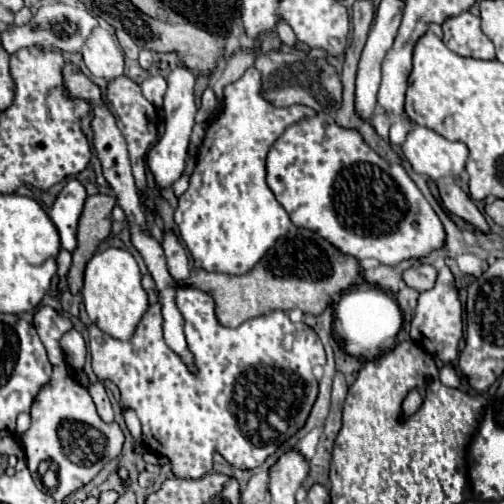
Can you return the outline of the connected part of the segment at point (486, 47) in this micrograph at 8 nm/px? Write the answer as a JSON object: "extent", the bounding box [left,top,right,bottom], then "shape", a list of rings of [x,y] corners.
{"extent":[442,12,494,60],"shape":[[[462,12],[454,18],[448,18],[442,24],[444,44],[458,56],[494,60],[494,44],[482,34],[480,18],[472,12]]]}

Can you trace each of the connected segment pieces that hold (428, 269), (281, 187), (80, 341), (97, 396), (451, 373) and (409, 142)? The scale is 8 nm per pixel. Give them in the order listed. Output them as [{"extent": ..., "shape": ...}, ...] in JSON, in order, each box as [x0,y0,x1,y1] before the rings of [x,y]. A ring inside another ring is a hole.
[{"extent":[404,264,436,292],"shape":[[[418,264],[418,266],[412,266],[404,272],[404,282],[418,290],[418,292],[426,292],[434,286],[436,282],[436,270],[430,266],[430,264]]]},{"extent":[268,114,446,264],"shape":[[[316,114],[290,126],[272,146],[268,160],[268,186],[298,228],[322,234],[344,254],[356,258],[378,258],[382,264],[400,264],[408,258],[424,258],[446,244],[446,232],[422,196],[418,186],[406,174],[402,164],[380,158],[356,130],[342,130],[330,114]]]},{"extent":[62,330,86,370],"shape":[[[70,330],[68,334],[62,336],[62,350],[64,350],[64,356],[66,356],[66,362],[76,368],[76,370],[82,370],[84,362],[86,362],[86,342],[84,338],[80,336],[78,330]]]},{"extent":[90,382,114,422],"shape":[[[94,382],[90,384],[90,396],[98,408],[98,414],[104,422],[114,422],[114,414],[112,414],[112,406],[110,406],[110,400],[108,400],[108,394],[104,390],[104,384],[102,382]]]},{"extent":[440,366,460,388],"shape":[[[444,366],[444,368],[440,370],[440,382],[442,382],[444,386],[450,386],[450,388],[458,388],[458,386],[460,386],[458,374],[456,374],[456,370],[454,370],[452,366]]]},{"extent":[402,126,468,180],"shape":[[[414,126],[406,134],[402,154],[416,174],[426,174],[432,180],[460,176],[468,158],[462,142],[450,142],[424,126]]]}]

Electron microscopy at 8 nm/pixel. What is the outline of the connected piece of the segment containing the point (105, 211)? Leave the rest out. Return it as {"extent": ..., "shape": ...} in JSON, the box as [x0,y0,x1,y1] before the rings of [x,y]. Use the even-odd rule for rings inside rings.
{"extent":[68,194,116,294],"shape":[[[94,194],[88,196],[78,222],[78,248],[72,254],[72,268],[68,272],[68,286],[72,294],[78,294],[84,282],[84,268],[94,256],[98,244],[110,236],[112,230],[112,208],[116,206],[116,196]]]}

